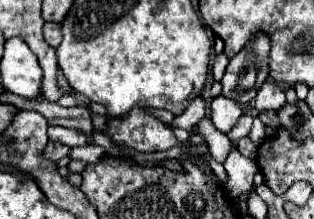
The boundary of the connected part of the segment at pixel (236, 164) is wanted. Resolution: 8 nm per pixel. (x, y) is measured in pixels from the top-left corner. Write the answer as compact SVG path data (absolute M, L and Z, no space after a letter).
M233 149L227 157L227 161L223 163L229 181L225 183L225 193L229 197L239 197L239 195L249 195L253 189L253 177L257 173L257 165L255 161L243 157L237 149Z

